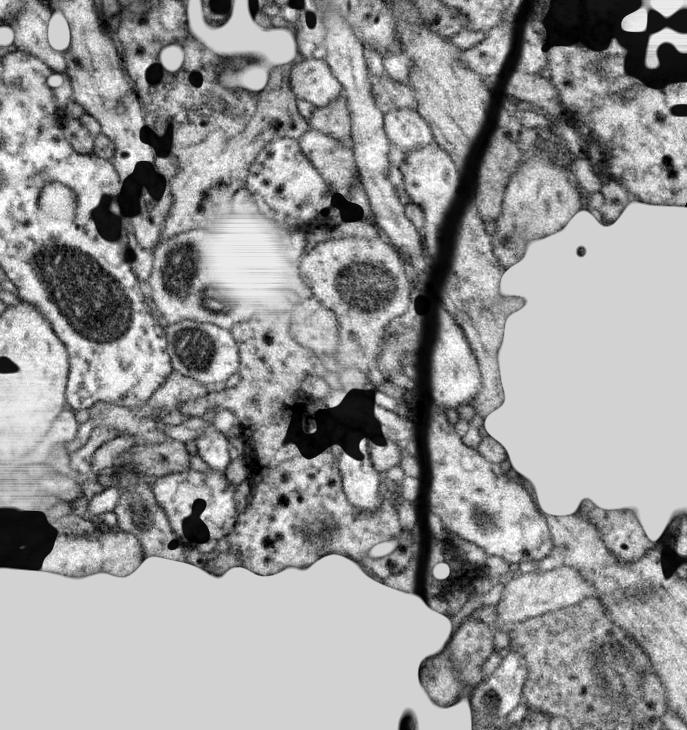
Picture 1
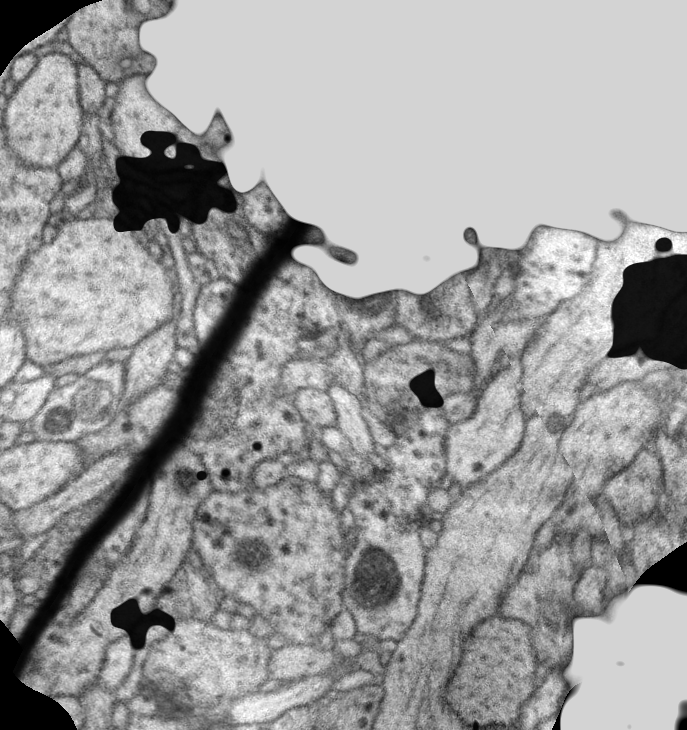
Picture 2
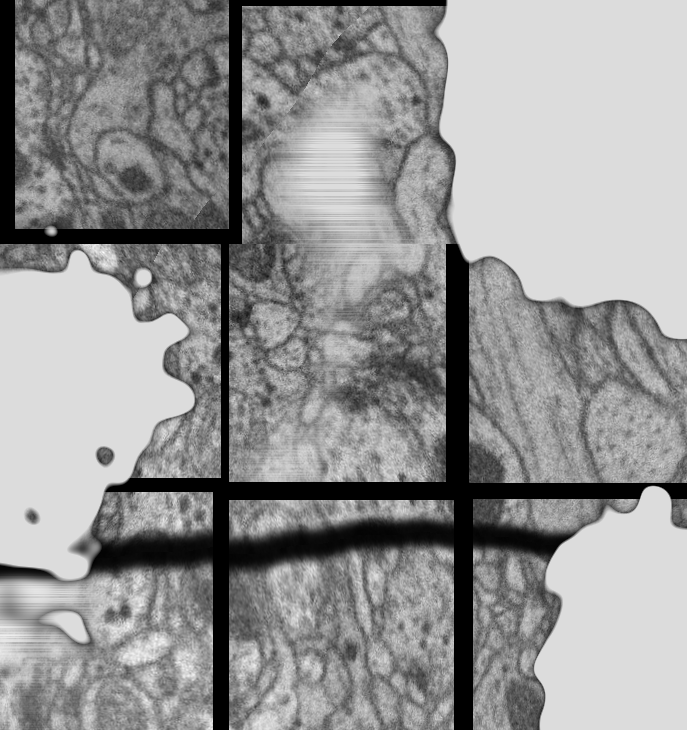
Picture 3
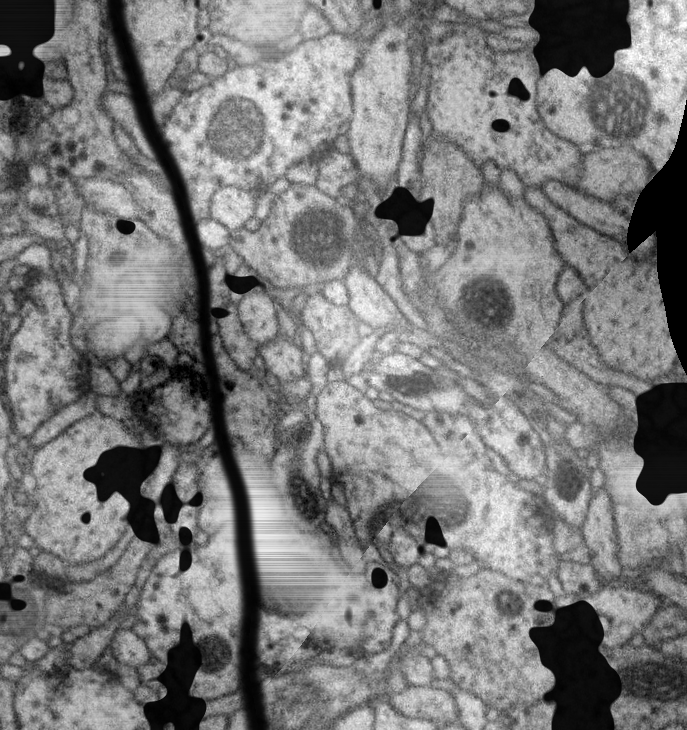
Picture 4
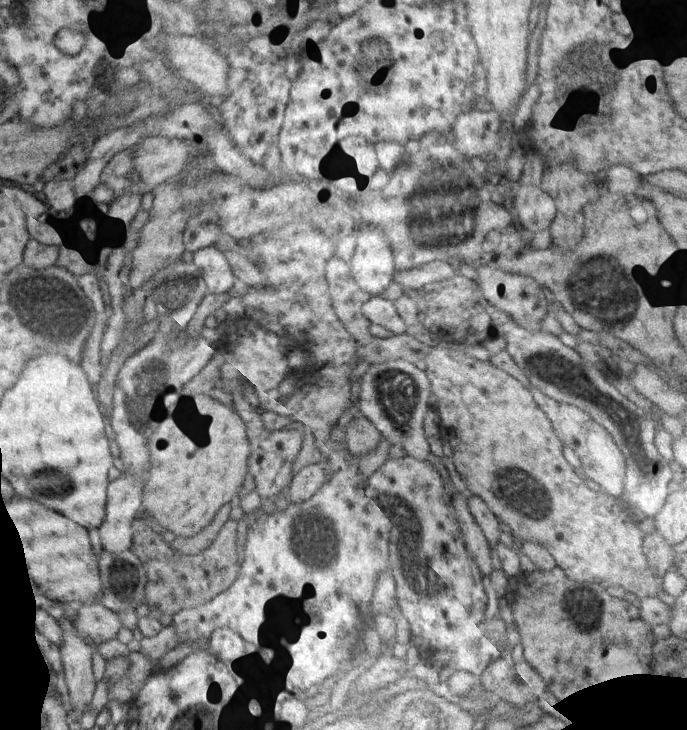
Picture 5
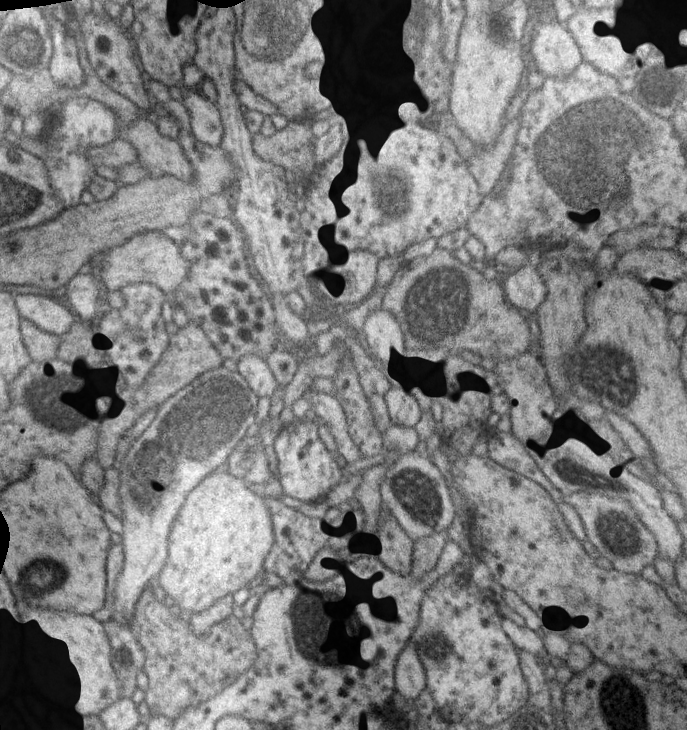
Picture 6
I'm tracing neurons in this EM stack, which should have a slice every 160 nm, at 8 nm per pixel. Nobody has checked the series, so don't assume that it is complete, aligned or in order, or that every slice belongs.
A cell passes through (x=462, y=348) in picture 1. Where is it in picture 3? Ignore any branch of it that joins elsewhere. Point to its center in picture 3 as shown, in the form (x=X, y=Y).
(x=423, y=185)

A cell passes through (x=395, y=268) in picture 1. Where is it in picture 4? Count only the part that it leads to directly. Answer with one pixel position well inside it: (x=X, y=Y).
(x=232, y=207)

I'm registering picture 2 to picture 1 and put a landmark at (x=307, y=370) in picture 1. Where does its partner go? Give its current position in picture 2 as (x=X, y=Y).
(x=328, y=305)

